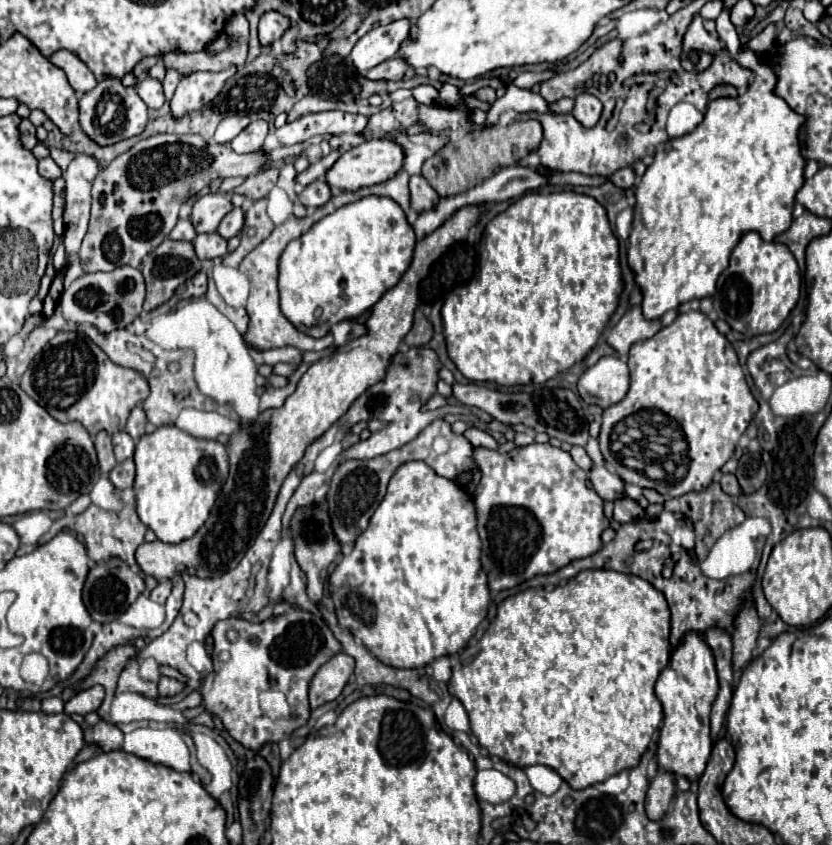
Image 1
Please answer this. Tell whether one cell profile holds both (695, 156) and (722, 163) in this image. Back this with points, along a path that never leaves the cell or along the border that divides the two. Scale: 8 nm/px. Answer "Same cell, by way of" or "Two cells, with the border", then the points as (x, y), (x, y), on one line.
Same cell, by way of (707, 158)

